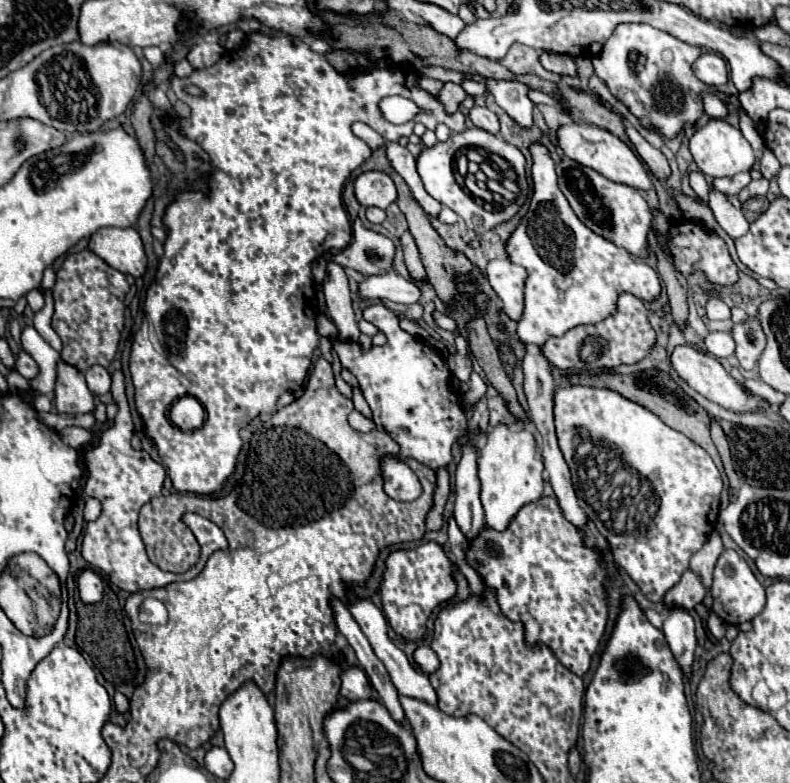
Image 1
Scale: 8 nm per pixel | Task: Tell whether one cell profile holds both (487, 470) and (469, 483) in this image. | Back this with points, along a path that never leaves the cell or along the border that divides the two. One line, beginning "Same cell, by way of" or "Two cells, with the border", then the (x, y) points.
Two cells, with the border (479, 449), (480, 454), (478, 457), (478, 477), (480, 478), (481, 483), (480, 499), (485, 513), (485, 526)

